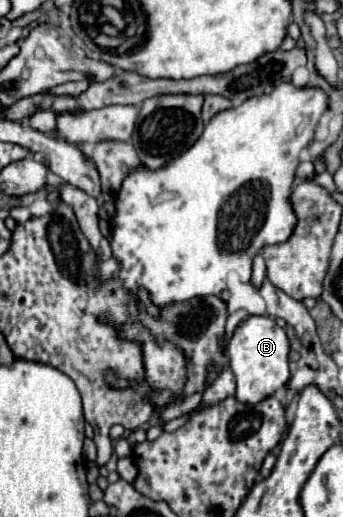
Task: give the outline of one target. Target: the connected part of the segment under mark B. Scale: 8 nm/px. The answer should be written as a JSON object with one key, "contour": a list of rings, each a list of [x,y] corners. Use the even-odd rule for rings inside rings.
{"contour":[[[249,317],[243,321],[235,335],[231,337],[231,343],[227,347],[229,355],[229,369],[233,371],[237,379],[237,391],[235,397],[243,403],[257,405],[263,399],[271,397],[275,391],[283,389],[289,381],[289,339],[287,333],[275,323],[273,317]]]}

